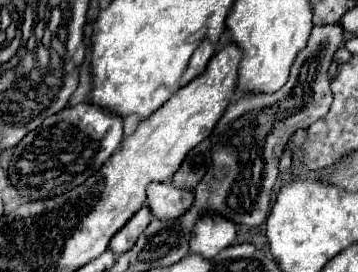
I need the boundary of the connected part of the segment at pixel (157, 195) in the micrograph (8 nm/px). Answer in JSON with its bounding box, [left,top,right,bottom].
[146,183,194,221]

